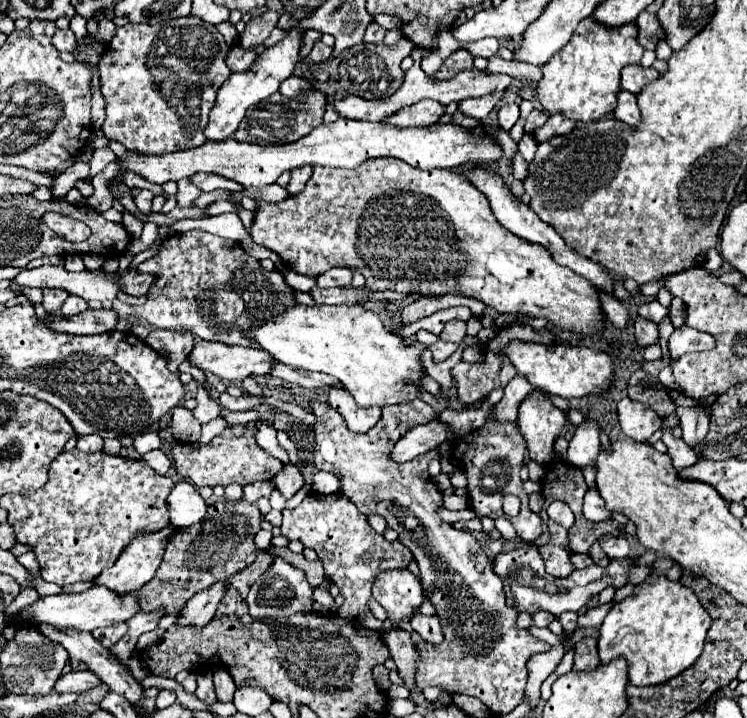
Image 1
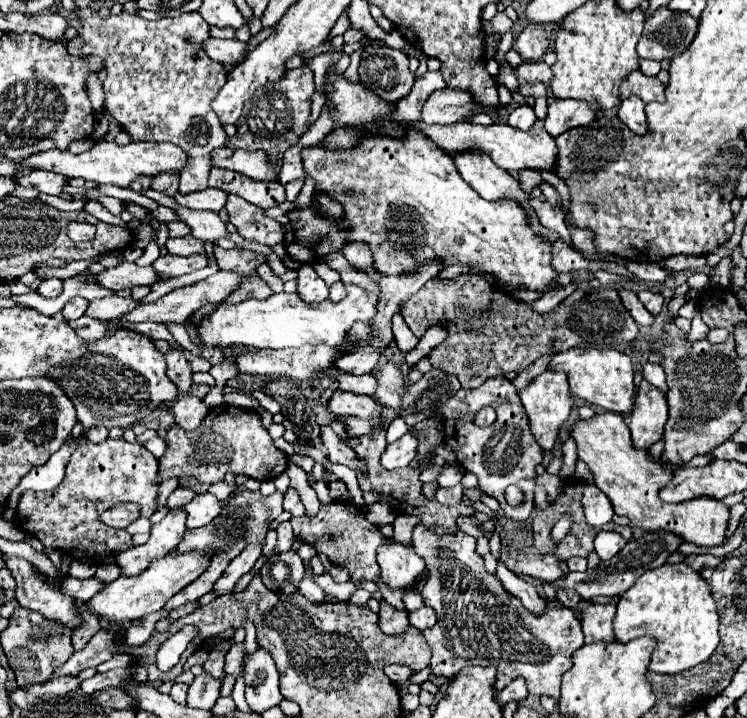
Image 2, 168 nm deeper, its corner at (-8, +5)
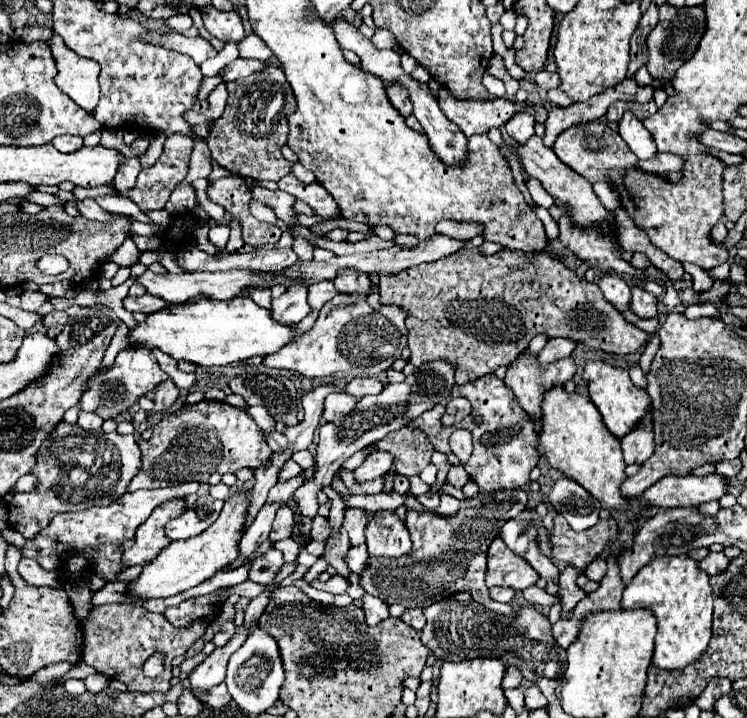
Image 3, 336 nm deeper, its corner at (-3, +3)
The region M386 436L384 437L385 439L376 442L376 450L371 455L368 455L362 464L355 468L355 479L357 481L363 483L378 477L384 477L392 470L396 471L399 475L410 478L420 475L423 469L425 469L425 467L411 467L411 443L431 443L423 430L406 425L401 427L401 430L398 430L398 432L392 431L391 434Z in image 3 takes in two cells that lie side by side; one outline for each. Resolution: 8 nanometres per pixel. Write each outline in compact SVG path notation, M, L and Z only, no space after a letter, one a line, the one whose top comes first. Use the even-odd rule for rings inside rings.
M406 425L386 436L376 442L376 450L387 451L392 455L394 471L408 478L420 475L425 467L411 467L411 443L431 443L427 434L418 427Z
M374 450L355 468L355 479L363 483L378 477L384 477L388 472L394 470L392 466L392 455L387 451Z

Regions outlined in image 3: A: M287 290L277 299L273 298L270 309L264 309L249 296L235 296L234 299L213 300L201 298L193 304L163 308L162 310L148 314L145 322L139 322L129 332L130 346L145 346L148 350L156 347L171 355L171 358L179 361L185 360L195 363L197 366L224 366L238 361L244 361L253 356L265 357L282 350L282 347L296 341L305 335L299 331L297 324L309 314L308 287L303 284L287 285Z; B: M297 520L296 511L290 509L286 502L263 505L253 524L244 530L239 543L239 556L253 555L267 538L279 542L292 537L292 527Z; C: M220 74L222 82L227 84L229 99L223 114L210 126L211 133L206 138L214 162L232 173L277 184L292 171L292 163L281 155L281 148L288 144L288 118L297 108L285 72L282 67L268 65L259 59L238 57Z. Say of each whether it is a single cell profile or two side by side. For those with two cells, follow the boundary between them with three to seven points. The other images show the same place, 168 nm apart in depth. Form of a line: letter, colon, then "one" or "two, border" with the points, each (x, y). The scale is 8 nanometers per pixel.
A: two, border (270, 309), (271, 316), (277, 321), (283, 322), (286, 325), (296, 324)
B: two, border (285, 504), (275, 512), (268, 538)
C: two, border (267, 63), (261, 70), (242, 78), (229, 80), (226, 83)

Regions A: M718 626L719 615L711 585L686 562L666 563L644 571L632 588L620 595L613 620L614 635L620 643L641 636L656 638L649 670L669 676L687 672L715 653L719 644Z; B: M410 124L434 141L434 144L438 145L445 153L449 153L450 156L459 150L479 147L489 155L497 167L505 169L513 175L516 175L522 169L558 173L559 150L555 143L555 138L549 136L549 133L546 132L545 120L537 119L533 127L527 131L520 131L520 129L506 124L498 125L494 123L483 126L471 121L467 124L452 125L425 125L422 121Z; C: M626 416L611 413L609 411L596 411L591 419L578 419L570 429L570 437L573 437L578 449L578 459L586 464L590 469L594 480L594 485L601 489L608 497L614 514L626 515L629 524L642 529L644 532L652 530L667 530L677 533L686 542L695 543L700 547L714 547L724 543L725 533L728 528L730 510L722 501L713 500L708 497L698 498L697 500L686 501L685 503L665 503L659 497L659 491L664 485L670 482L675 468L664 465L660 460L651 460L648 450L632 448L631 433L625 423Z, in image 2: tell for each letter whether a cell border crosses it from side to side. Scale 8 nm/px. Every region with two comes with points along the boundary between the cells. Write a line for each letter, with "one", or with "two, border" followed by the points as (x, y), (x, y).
A: one
B: one
C: one

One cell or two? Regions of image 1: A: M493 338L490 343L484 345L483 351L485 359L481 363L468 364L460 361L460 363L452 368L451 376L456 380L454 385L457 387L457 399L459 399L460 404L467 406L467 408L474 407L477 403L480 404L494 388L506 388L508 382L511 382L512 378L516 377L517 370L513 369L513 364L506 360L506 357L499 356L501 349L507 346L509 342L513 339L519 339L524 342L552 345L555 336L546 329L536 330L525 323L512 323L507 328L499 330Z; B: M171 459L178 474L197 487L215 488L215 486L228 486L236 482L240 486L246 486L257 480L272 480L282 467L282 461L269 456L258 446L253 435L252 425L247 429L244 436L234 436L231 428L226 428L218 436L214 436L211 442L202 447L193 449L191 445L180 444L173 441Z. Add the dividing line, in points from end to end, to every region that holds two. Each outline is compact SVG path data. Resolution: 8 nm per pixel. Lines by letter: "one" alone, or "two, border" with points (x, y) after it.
A: one
B: one

